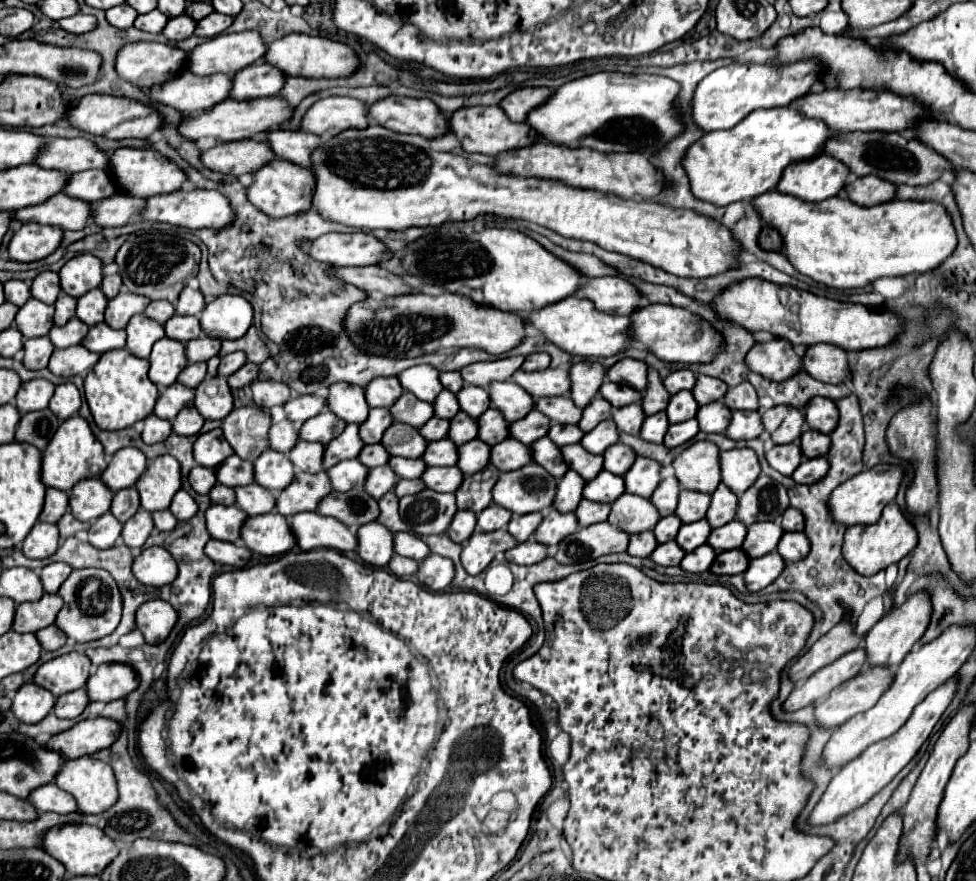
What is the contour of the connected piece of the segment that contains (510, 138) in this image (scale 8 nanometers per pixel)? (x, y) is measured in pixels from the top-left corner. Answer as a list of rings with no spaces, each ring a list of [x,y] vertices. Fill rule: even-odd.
[[[498,105],[492,107],[462,107],[448,117],[448,131],[456,135],[462,143],[462,149],[466,153],[486,153],[486,155],[498,155],[506,149],[518,149],[524,145],[530,145],[536,139],[536,133],[530,131],[526,123],[514,123],[506,119],[502,109]]]

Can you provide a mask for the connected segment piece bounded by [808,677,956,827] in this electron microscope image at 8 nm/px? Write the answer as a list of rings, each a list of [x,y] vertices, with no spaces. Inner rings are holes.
[[[952,677],[948,683],[944,683],[942,687],[938,687],[938,691],[932,691],[918,707],[916,711],[910,715],[910,719],[902,725],[900,731],[896,731],[894,735],[870,745],[858,759],[850,761],[848,765],[842,767],[842,771],[838,771],[828,789],[824,791],[822,799],[818,801],[818,805],[812,809],[810,817],[808,817],[808,825],[828,825],[838,821],[838,817],[848,815],[850,811],[862,807],[862,803],[868,803],[870,797],[874,797],[882,787],[886,787],[910,761],[912,757],[918,753],[918,749],[922,747],[922,743],[928,739],[928,735],[932,733],[934,725],[938,723],[940,715],[944,713],[944,709],[948,707],[952,695],[956,689],[956,679]]]

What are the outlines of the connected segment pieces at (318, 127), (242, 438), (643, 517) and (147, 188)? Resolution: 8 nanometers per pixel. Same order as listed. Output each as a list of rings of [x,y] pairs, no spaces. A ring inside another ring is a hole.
[[[352,97],[318,99],[300,121],[300,131],[314,135],[338,135],[350,127],[368,127],[366,103]]]
[[[238,407],[222,419],[222,431],[234,453],[254,461],[268,447],[270,415],[260,407]]]
[[[624,493],[610,507],[612,511],[608,515],[608,521],[620,531],[626,531],[628,535],[648,531],[660,519],[656,507],[648,499],[642,499],[640,495]]]
[[[120,147],[110,155],[108,169],[114,175],[114,179],[118,179],[118,187],[122,187],[122,193],[142,197],[142,199],[152,197],[152,195],[160,195],[166,191],[176,191],[186,181],[184,173],[172,161],[168,161],[158,151],[152,151],[152,149]]]

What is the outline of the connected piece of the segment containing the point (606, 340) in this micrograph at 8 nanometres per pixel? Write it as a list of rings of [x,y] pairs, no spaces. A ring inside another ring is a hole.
[[[570,295],[558,303],[552,303],[548,307],[542,307],[536,313],[530,313],[524,317],[526,327],[536,327],[550,343],[560,347],[562,351],[570,355],[582,355],[582,357],[606,357],[622,351],[626,343],[630,343],[628,317],[618,315],[606,315],[594,309],[594,305],[588,299],[580,299],[576,295]]]

